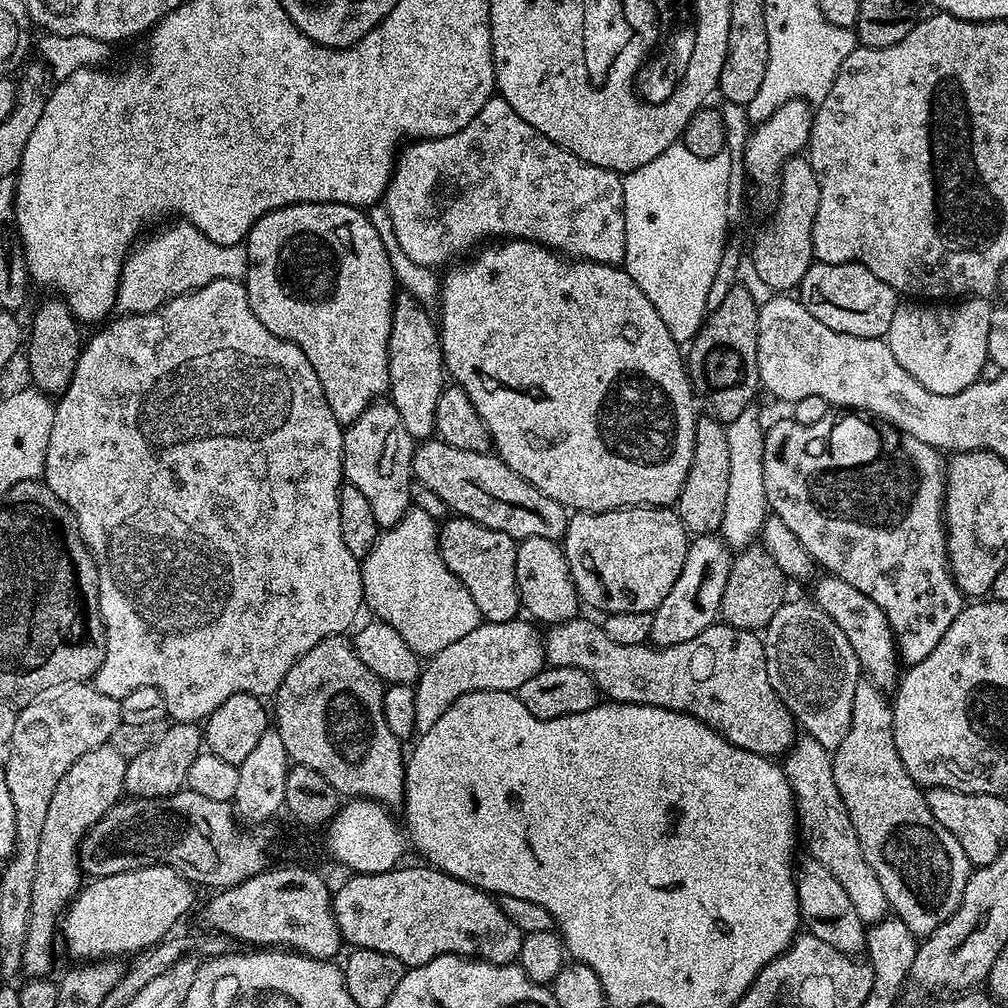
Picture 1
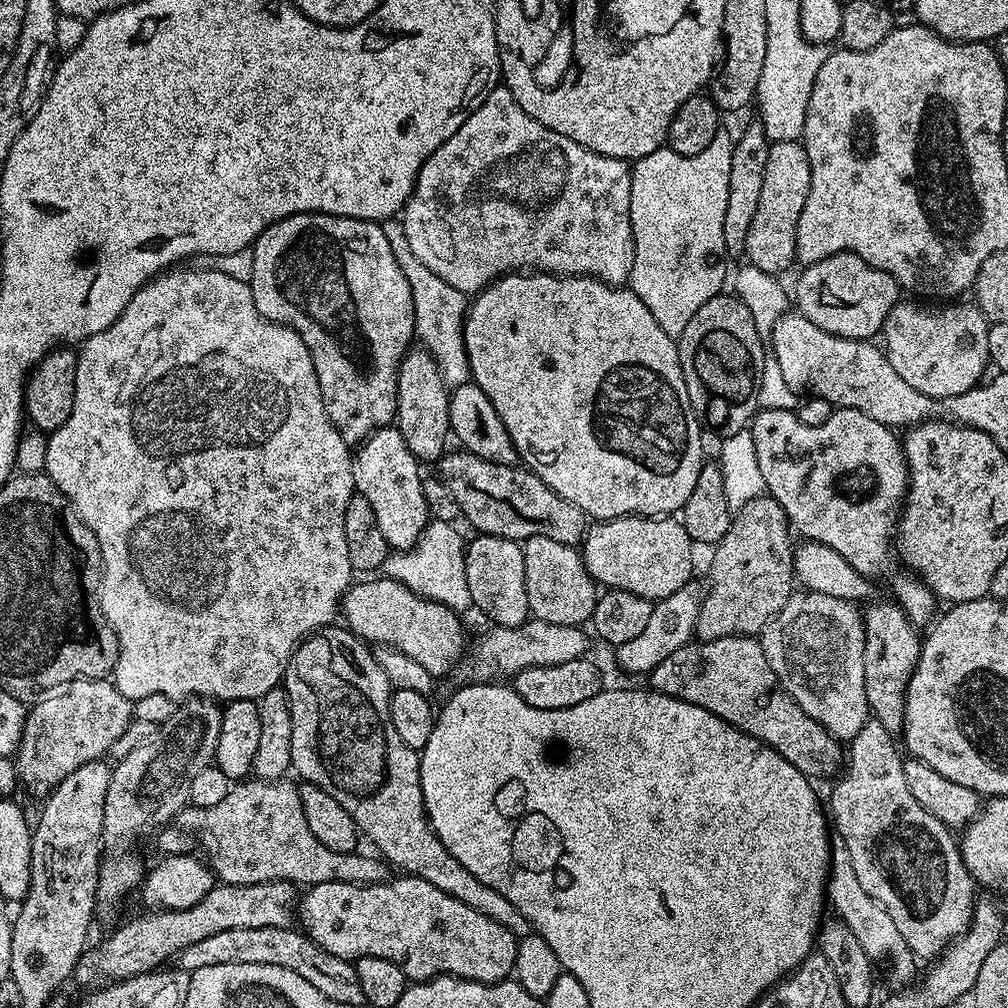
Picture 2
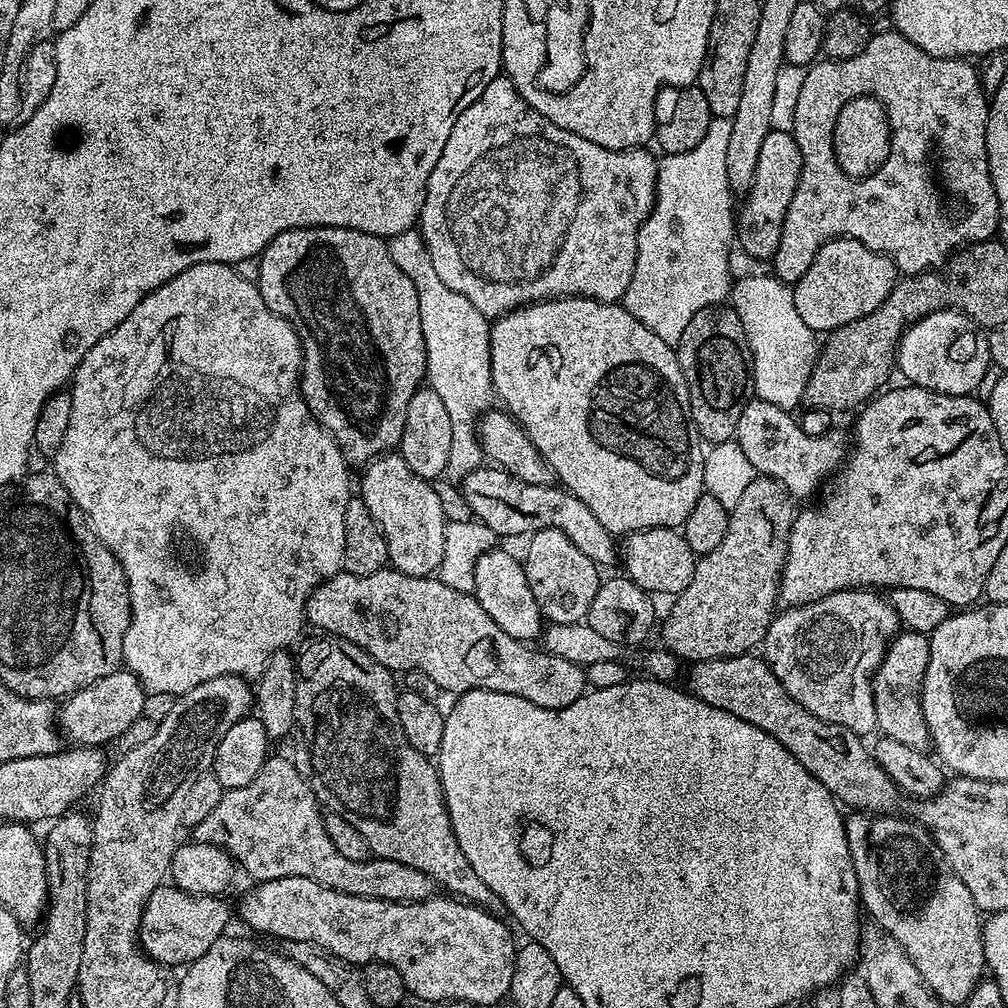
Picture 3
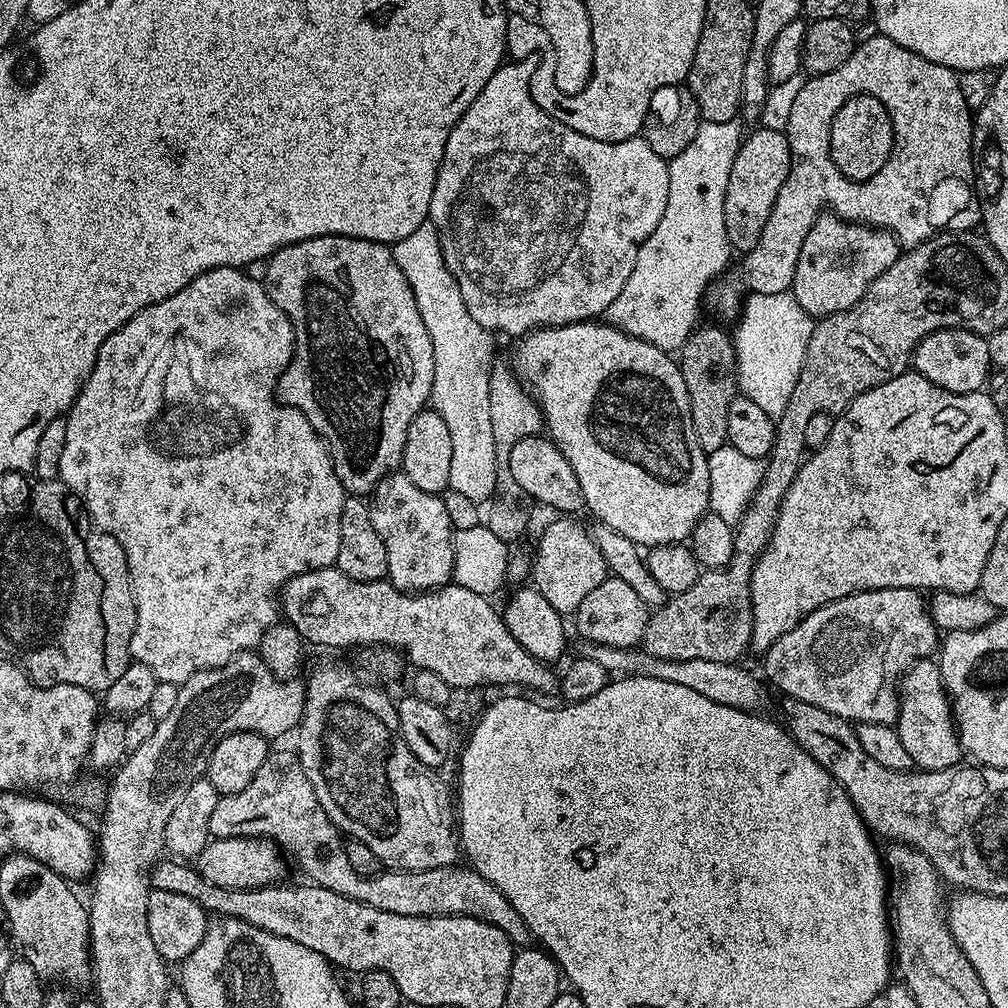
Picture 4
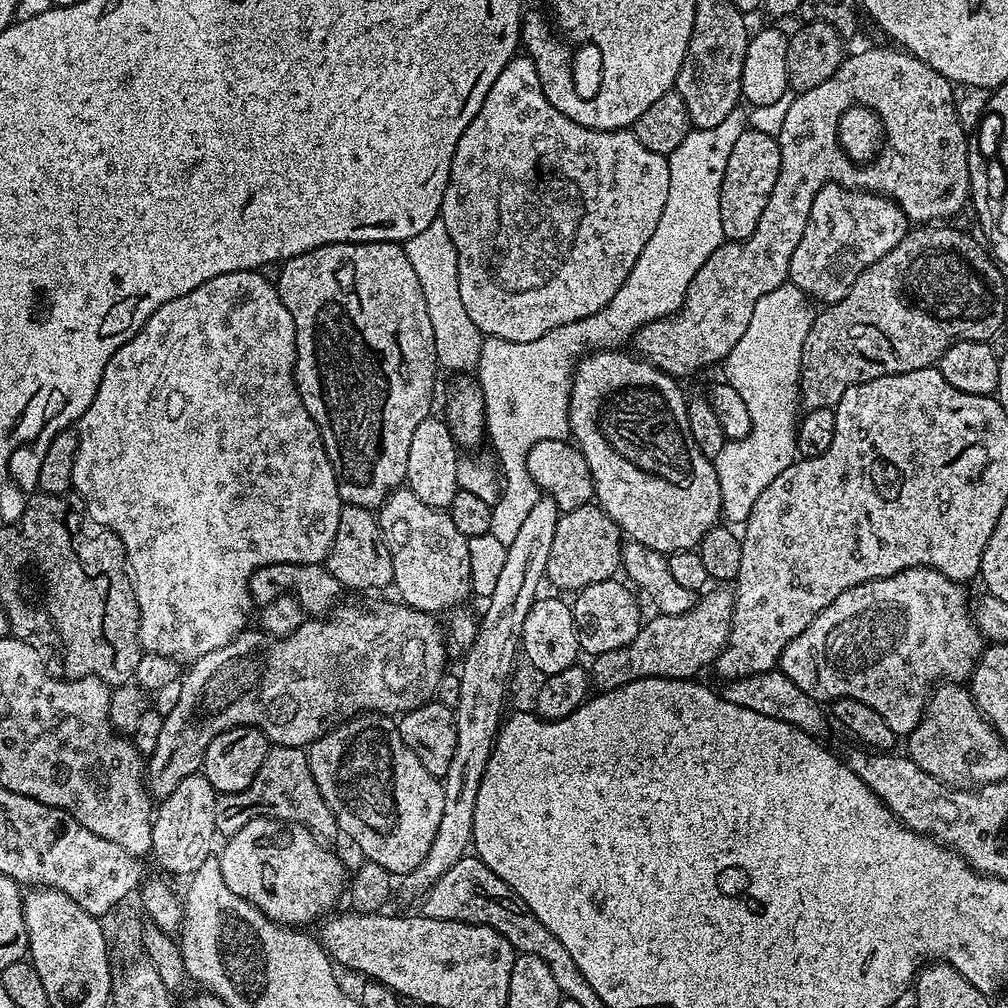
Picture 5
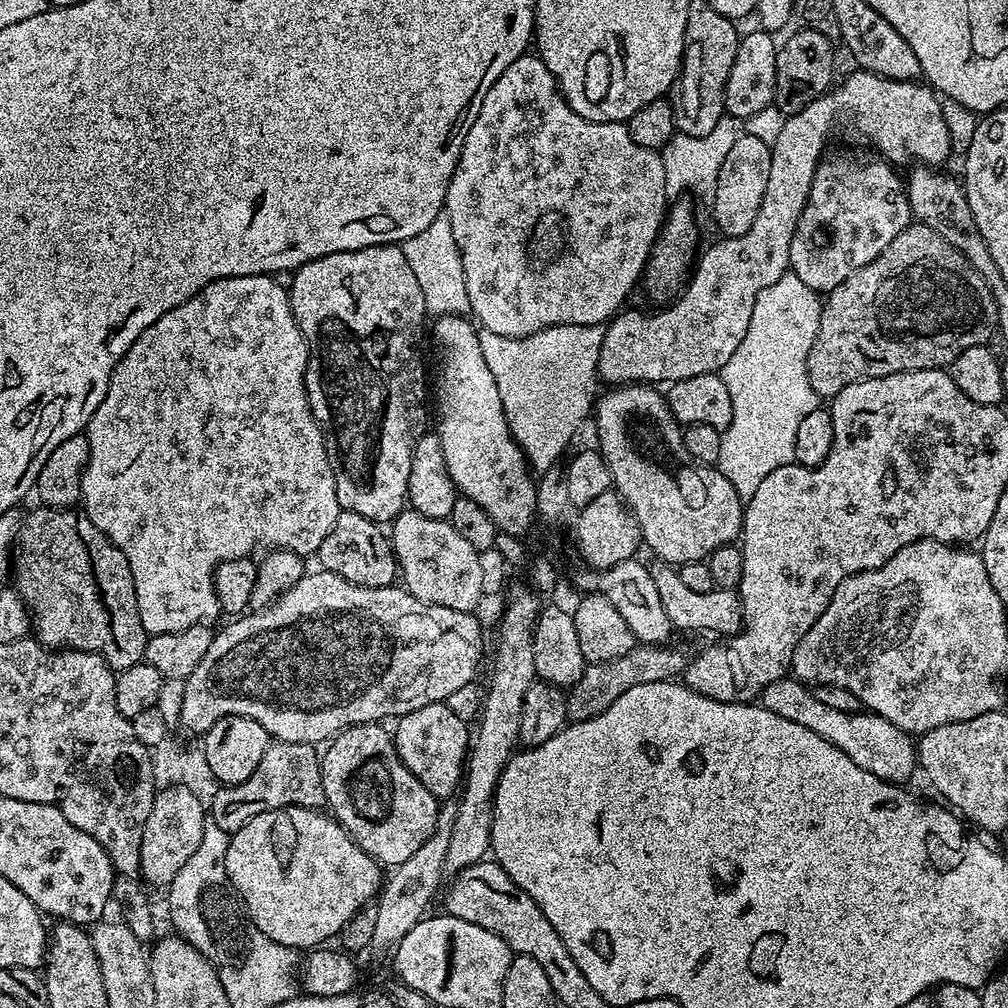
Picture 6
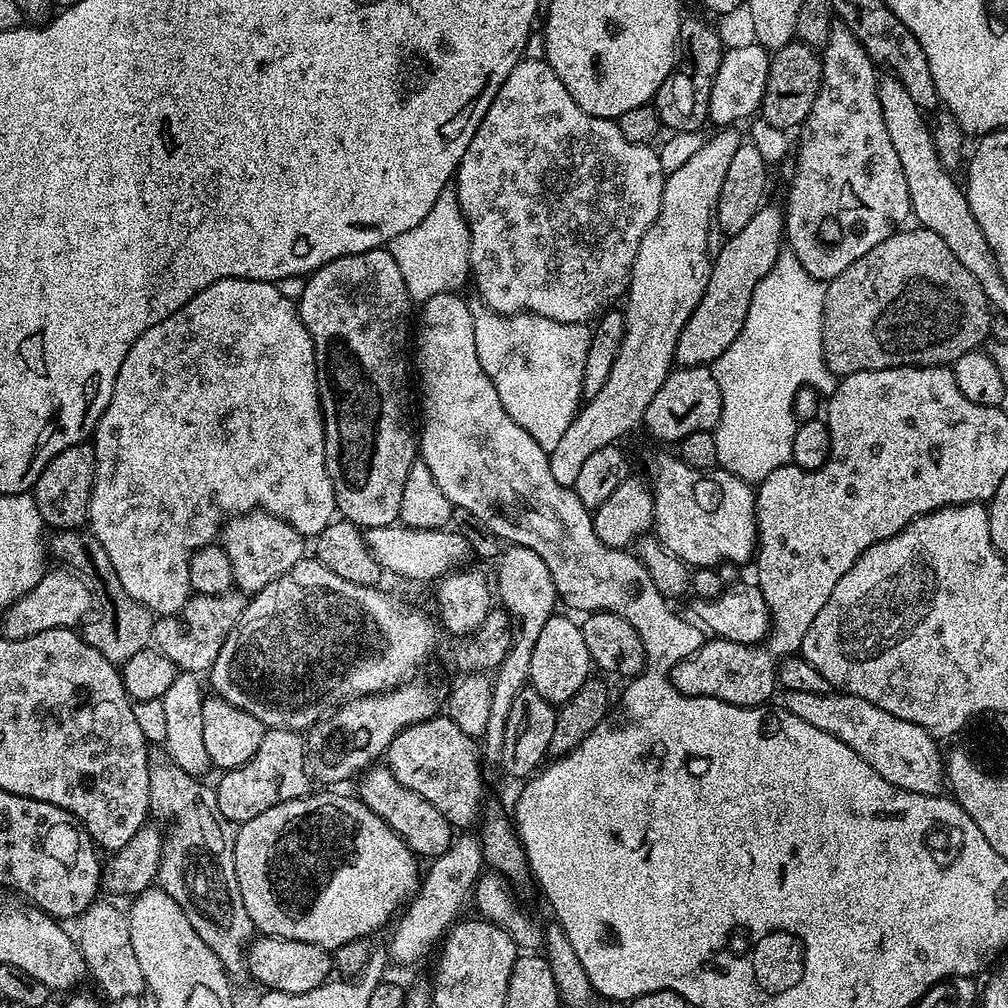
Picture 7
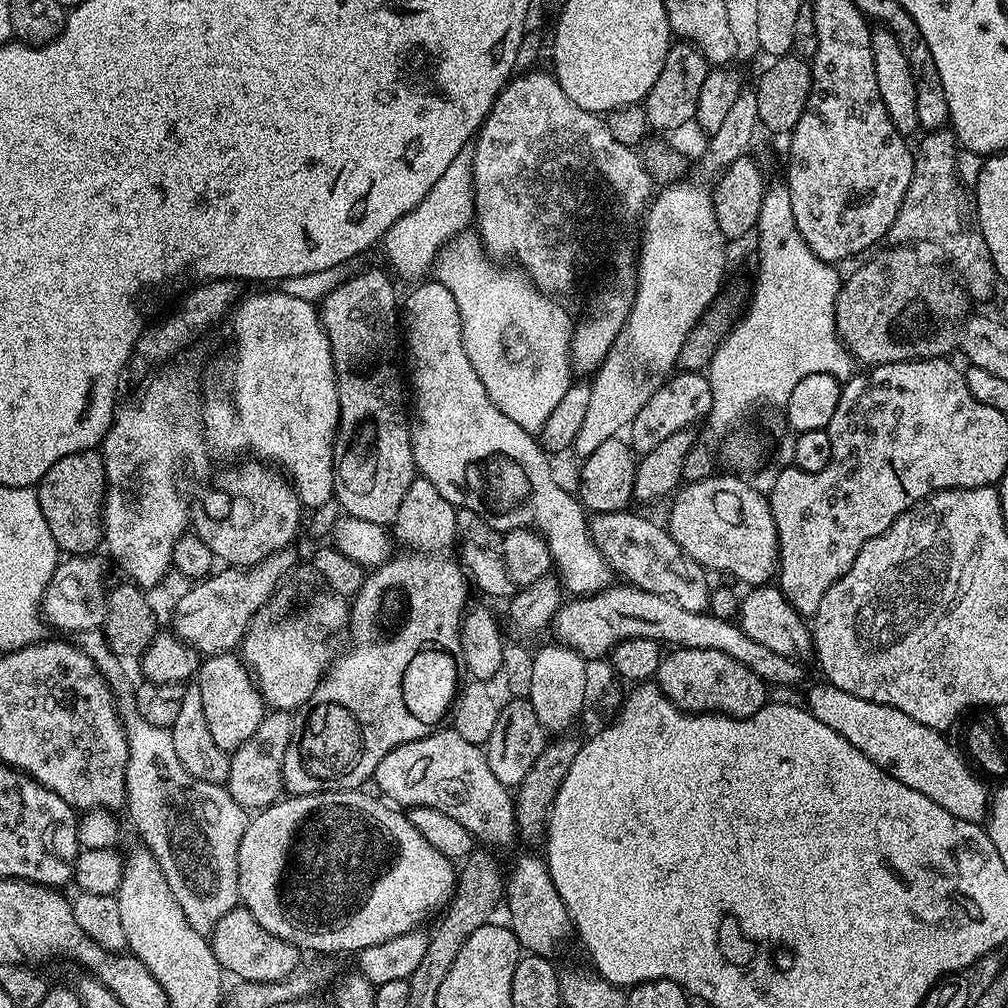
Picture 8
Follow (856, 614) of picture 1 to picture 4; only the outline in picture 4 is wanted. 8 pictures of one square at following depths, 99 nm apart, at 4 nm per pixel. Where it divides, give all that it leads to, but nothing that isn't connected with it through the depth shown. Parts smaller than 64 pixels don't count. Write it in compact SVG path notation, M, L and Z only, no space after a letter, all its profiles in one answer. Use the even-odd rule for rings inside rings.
M935 659L915 660L909 666L898 681L898 703L900 709L894 727L917 769L933 772L961 763L960 735L952 718L948 691L940 677L940 665Z

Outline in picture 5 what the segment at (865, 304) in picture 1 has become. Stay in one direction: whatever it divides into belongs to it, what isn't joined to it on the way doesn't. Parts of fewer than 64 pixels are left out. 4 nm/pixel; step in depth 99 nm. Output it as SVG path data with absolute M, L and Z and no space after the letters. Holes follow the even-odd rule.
M824 184L810 206L810 218L802 239L790 258L788 280L821 305L827 306L846 298L850 286L862 272L878 262L910 230L910 221L895 200L878 192L862 192L843 188L840 184Z

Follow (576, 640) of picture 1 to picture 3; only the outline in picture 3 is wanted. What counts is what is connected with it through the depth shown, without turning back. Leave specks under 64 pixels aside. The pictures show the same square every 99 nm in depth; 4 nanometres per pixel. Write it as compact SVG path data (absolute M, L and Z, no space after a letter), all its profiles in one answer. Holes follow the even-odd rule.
M745 654L717 660L698 660L689 668L692 669L688 672L687 691L702 702L718 710L726 710L726 714L734 714L742 718L742 722L750 722L750 726L758 726L758 730L766 730L778 738L778 742L782 742L782 746L786 746L786 750L790 750L790 754L794 754L794 758L798 758L798 762L802 762L802 766L806 766L806 770L810 770L810 774L814 774L814 778L818 778L818 782L822 782L822 786L826 786L826 790L830 790L845 809L852 808L848 810L860 814L892 814L897 811L896 803L902 799L902 793L886 774L886 770L878 766L869 745L864 745L861 736L846 730L846 726L838 726L810 714L810 710L803 708L786 690L786 686L778 682L767 660L756 654Z

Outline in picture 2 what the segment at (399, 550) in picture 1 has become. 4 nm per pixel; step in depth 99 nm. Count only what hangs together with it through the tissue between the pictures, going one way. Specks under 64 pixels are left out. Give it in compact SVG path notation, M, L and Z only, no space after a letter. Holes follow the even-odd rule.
M432 520L424 527L418 542L407 552L393 551L386 565L389 580L400 580L407 588L414 590L426 600L433 600L453 608L457 614L464 614L473 607L470 598L470 585L466 582L465 537L460 537L456 524Z

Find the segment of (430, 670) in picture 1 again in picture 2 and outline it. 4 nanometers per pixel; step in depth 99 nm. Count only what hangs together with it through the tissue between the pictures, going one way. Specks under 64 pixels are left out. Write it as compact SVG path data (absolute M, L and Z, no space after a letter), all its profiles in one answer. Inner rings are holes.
M529 618L522 626L492 626L489 629L477 642L476 649L473 652L471 649L470 655L459 665L458 672L465 676L465 681L496 682L501 678L511 678L530 666L558 666L562 662L578 660L589 655L589 633L580 626L554 626L554 622Z

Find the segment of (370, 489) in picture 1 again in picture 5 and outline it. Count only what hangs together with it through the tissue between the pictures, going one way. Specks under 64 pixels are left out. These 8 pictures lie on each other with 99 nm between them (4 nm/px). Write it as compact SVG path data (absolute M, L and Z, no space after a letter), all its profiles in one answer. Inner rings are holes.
M401 486L380 505L378 519L394 562L392 584L403 603L414 610L440 614L443 608L455 609L473 595L468 537L458 534L447 511L426 506L407 486Z

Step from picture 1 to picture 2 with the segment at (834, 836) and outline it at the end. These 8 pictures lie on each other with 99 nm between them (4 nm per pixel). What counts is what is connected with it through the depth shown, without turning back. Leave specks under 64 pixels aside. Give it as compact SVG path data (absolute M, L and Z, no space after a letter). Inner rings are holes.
M838 838L833 839L830 844L830 867L826 896L831 907L832 904L836 907L835 915L842 922L846 922L846 926L850 926L850 930L854 930L854 938L858 938L858 943L862 945L862 950L866 950L869 958L873 962L885 960L886 963L892 964L892 976L900 983L897 985L911 985L908 983L911 982L912 975L914 975L913 980L917 975L917 961L912 955L910 946L906 946L906 938L902 938L898 926L894 926L890 914L886 914L886 906L882 906L882 902L870 898L870 894L866 894L866 889L859 884L858 874L854 874L850 854L846 851L846 842L842 842Z

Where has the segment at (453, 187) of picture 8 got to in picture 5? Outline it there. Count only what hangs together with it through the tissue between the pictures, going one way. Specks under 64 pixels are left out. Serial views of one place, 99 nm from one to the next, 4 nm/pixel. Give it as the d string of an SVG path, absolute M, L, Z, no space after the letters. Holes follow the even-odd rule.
M439 219L430 222L426 230L403 241L402 247L422 286L422 298L426 298L430 326L434 326L437 365L441 369L449 368L452 372L460 372L456 374L467 373L464 372L467 368L475 369L480 363L482 333L478 326L474 326L474 322L470 322L466 306L462 306L462 293L458 290L458 254L454 250L454 242L450 242L450 230L446 230L446 222Z

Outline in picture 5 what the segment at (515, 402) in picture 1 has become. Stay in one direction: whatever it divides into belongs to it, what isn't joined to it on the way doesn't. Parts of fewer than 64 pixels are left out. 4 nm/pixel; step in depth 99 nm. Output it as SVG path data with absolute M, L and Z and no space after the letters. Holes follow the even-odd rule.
M601 350L590 352L579 364L576 365L576 373L572 375L572 397L568 407L568 426L570 436L578 445L580 453L586 458L586 464L590 466L590 474L594 482L595 503L600 505L601 510L610 514L610 518L620 527L621 533L628 540L642 542L642 546L650 546L650 550L658 550L665 554L673 552L690 552L699 545L700 540L711 528L717 527L722 516L724 503L722 502L722 490L718 486L716 466L713 461L707 460L702 453L693 450L686 443L686 429L690 426L688 417L688 400L684 392L679 388L677 377L667 376L662 370L658 370L647 360L628 352L607 352Z

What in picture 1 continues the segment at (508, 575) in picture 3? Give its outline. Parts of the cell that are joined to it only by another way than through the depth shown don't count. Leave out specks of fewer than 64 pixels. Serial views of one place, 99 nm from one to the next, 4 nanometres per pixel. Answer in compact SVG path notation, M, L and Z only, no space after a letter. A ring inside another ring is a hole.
M453 515L438 528L440 557L452 573L470 590L474 606L487 623L510 622L521 615L520 595L514 574L517 541L502 530L490 530L469 516Z

